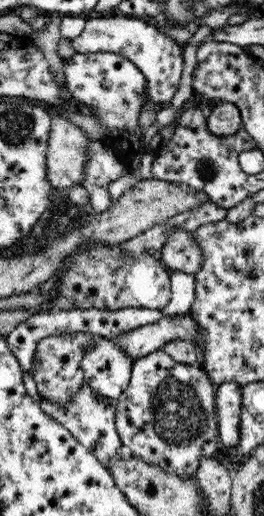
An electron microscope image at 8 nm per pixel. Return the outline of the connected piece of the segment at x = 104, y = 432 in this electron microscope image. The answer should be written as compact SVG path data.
M85 381L82 384L82 390L74 396L74 402L66 410L59 408L53 402L43 400L43 398L40 399L40 407L50 417L58 419L78 439L81 445L92 451L92 454L104 463L104 467L107 468L107 464L112 457L119 457L125 451L115 425L115 402L98 400L93 390L90 390L89 386L85 384Z

